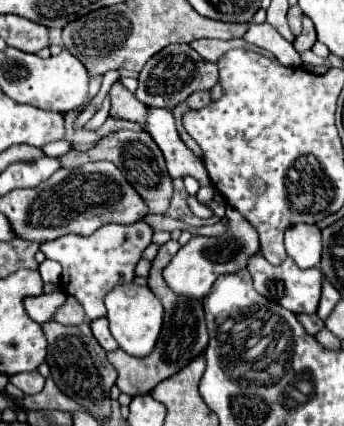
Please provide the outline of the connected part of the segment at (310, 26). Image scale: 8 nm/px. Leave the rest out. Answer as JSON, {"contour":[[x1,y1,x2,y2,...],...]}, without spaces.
{"contour":[[304,17,304,29,302,33,294,39,294,47,298,53,312,49,312,45,316,43,316,31,314,31,314,23,310,23,310,17]]}

